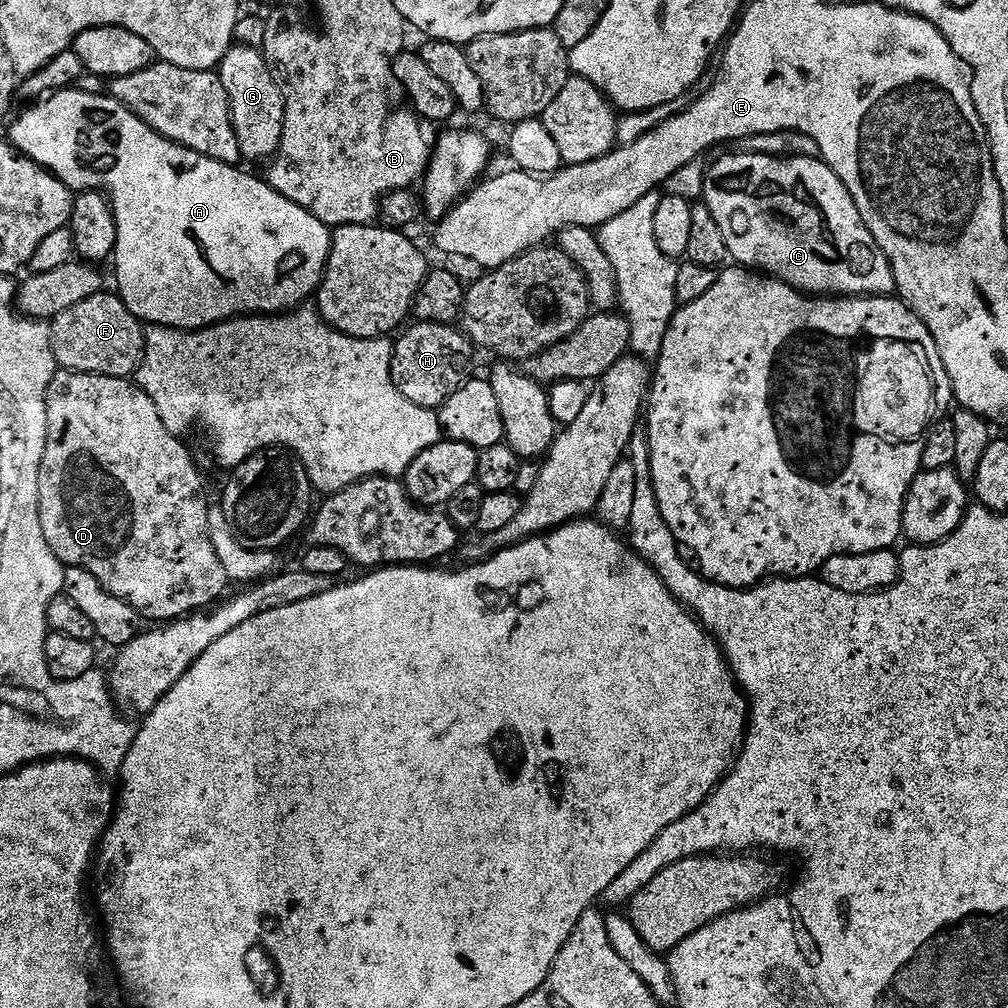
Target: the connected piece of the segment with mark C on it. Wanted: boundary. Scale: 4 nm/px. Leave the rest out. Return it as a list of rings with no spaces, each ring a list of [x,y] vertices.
[[[739,150],[733,153],[707,165],[702,202],[714,214],[714,222],[718,222],[722,238],[726,238],[728,255],[737,265],[767,274],[816,298],[891,296],[896,292],[891,262],[878,242],[874,242],[874,234],[866,230],[858,206],[850,198],[850,190],[842,186],[842,178],[828,164],[814,157],[789,155],[785,158]]]

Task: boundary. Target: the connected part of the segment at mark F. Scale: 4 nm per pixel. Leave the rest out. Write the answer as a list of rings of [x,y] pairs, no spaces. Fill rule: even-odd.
[[[105,290],[94,294],[94,298],[86,298],[86,302],[78,302],[78,306],[70,306],[70,310],[52,319],[50,325],[54,358],[65,372],[94,372],[98,376],[128,378],[144,362],[145,325],[134,314],[130,314],[115,291]]]

